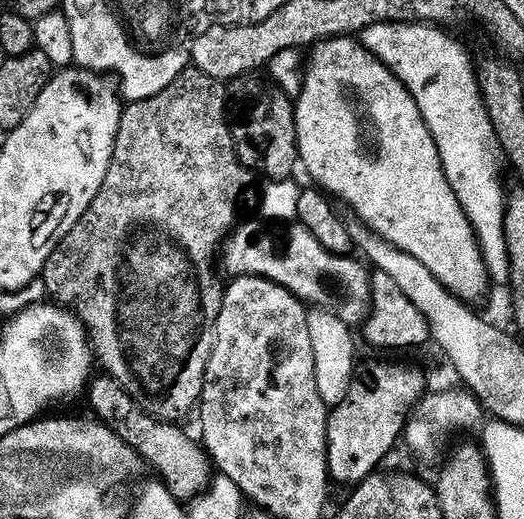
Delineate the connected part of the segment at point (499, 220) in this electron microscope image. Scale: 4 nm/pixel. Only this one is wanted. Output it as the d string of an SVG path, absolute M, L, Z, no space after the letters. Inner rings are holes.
M386 21L384 23L370 23L369 26L363 28L359 33L359 42L367 48L373 55L381 59L385 64L393 70L399 77L405 88L413 95L415 105L419 105L419 113L423 117L423 121L427 125L427 129L431 133L431 137L435 141L435 145L439 149L439 157L443 165L443 173L447 177L447 181L451 185L451 189L455 193L455 197L459 201L459 205L465 211L465 216L468 217L469 223L473 226L473 233L477 237L477 244L481 246L481 256L485 259L485 268L489 271L489 278L494 284L504 284L507 279L507 260L505 257L505 234L503 233L503 217L505 216L505 201L506 196L501 195L501 191L497 188L497 175L489 168L489 143L491 147L491 128L489 118L487 117L487 109L485 102L481 100L481 86L477 84L477 73L475 70L474 60L469 60L469 55L448 35L448 30L442 29L437 25L426 25L421 21L409 21L413 23L393 23L394 21Z

